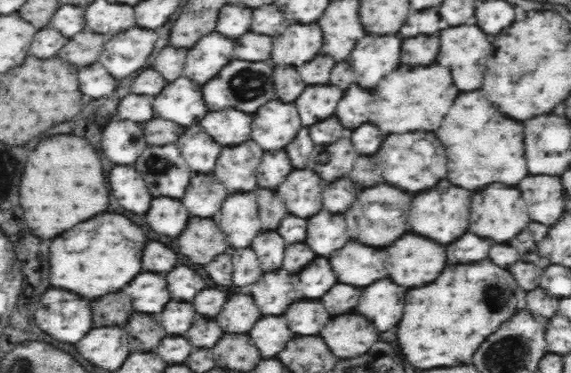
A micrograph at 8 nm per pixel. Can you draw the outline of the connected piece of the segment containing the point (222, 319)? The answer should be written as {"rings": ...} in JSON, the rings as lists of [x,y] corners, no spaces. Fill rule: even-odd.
{"rings":[[[232,295],[216,321],[224,333],[248,333],[260,317],[262,313],[248,295]]]}

